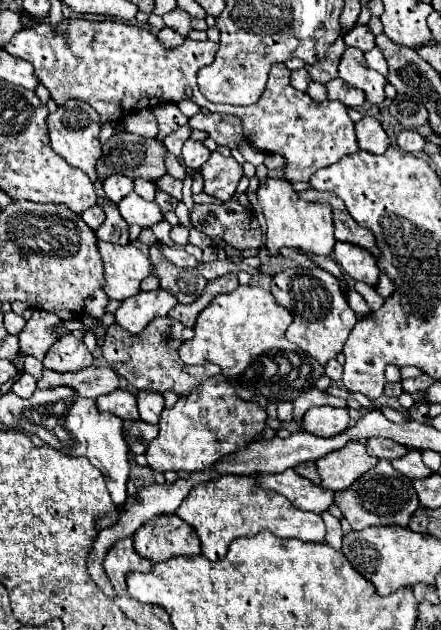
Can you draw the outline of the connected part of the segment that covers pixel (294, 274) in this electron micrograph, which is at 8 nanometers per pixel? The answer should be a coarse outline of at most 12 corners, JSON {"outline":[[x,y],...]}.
{"outline":[[290,268],[272,276],[292,314],[286,338],[322,366],[342,352],[356,314],[338,280]]}

